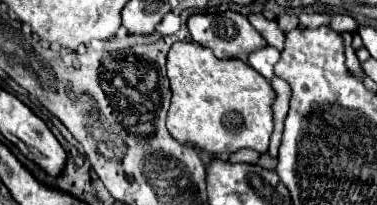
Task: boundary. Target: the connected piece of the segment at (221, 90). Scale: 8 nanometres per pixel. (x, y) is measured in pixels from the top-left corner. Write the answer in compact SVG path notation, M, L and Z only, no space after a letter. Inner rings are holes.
M175 42L167 54L167 76L173 92L167 128L173 138L199 146L209 154L233 154L241 148L267 152L277 94L271 82L247 62L219 60L205 46Z

